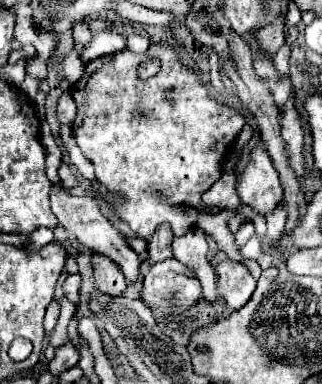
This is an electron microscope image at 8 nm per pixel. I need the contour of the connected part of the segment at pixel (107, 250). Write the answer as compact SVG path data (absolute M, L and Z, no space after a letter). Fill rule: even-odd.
M53 185L51 187L51 209L55 213L55 217L59 219L59 223L71 233L77 237L77 241L89 249L93 249L95 253L101 253L109 259L113 259L129 285L141 285L143 283L143 277L141 277L141 259L139 255L127 245L125 237L101 215L97 203L91 199L91 197L73 197L73 195L67 195L61 187Z

